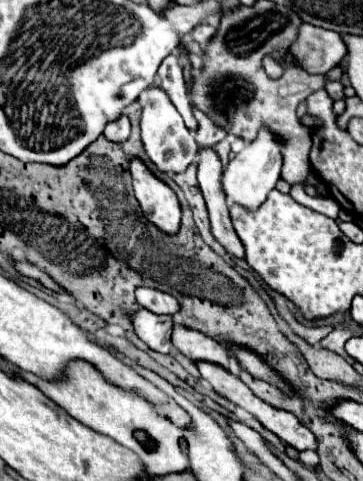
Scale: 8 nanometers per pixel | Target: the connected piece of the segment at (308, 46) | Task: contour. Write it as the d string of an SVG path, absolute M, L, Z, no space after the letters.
M302 24L298 28L298 36L290 46L290 56L310 74L326 76L334 66L338 66L346 48L340 40L340 34L324 28L316 28L312 24Z

